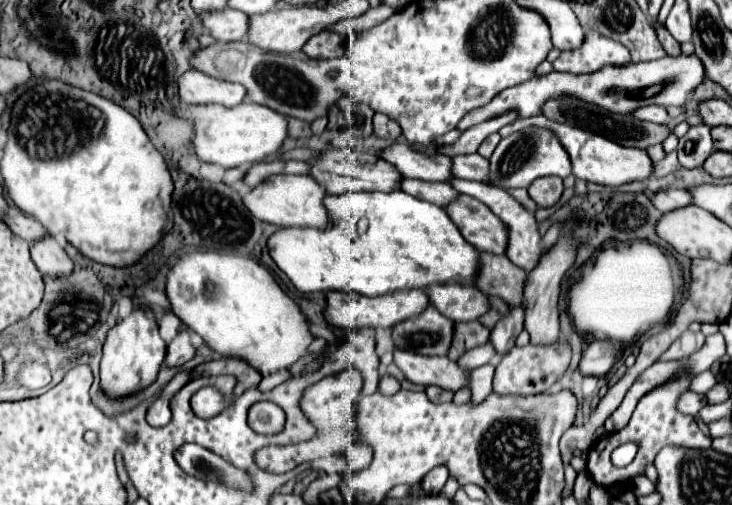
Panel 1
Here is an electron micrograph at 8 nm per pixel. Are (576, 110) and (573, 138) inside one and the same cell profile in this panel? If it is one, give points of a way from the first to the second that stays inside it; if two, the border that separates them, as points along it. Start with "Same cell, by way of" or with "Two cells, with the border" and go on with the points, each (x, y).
Two cells, with the border (543, 114), (544, 117), (557, 124), (587, 129), (589, 132), (607, 137), (610, 141), (615, 141), (618, 145), (647, 149)

